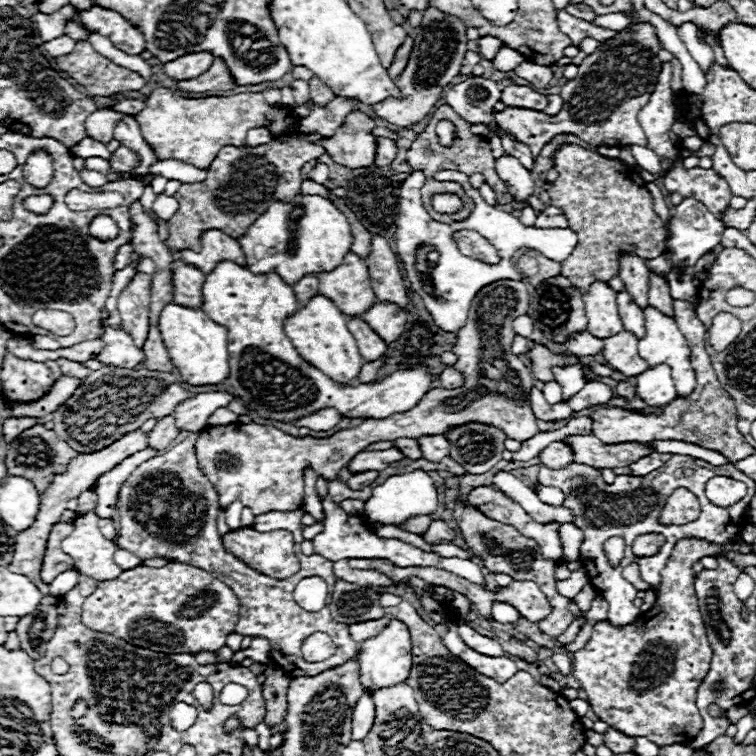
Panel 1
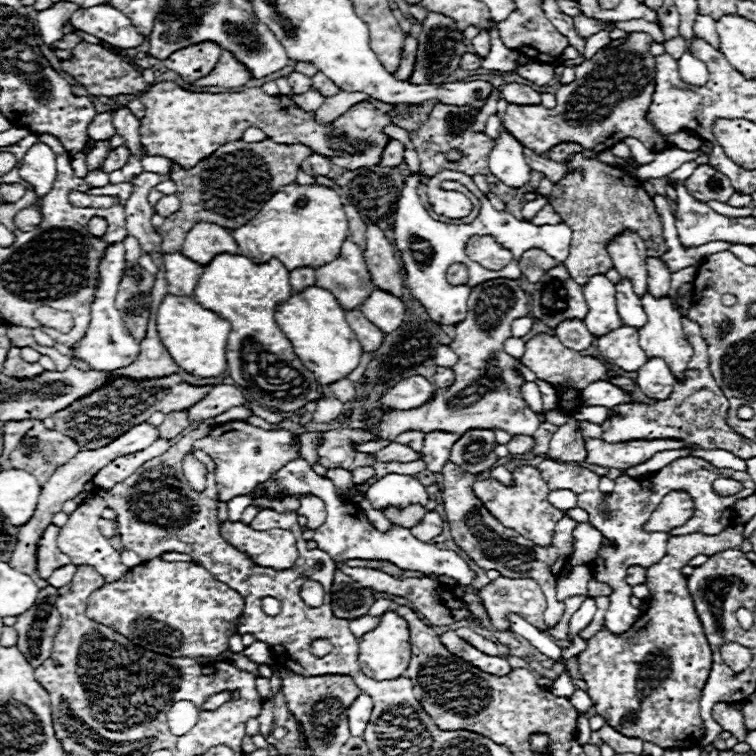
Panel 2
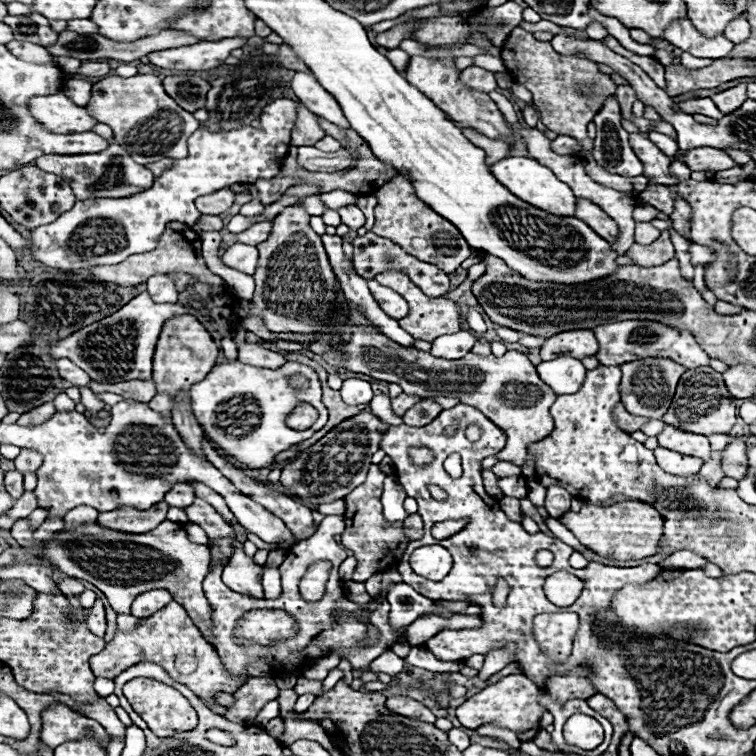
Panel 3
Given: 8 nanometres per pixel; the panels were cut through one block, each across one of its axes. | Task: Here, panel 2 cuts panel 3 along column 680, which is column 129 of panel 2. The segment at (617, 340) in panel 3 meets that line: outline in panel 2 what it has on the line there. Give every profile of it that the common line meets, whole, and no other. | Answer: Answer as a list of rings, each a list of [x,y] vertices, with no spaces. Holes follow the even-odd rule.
[[[112,244],[104,256],[104,260],[100,262],[100,284],[96,290],[96,298],[92,302],[92,320],[88,326],[86,336],[74,344],[72,352],[80,358],[86,360],[94,370],[104,370],[104,372],[112,372],[118,368],[124,368],[128,364],[132,364],[132,360],[136,360],[136,356],[140,354],[140,344],[132,338],[130,330],[126,328],[120,312],[114,306],[114,298],[116,298],[116,290],[118,290],[118,282],[124,270],[124,244]]]

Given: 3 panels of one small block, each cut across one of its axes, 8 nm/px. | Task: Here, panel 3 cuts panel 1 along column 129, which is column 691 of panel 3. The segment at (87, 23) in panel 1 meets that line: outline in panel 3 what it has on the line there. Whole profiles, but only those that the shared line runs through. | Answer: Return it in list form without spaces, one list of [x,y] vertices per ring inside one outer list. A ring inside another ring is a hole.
[[[688,18],[670,22],[664,30],[664,40],[700,58],[726,58],[728,52],[732,50],[730,40],[726,40],[724,36],[714,36],[714,38],[704,36],[694,28],[694,24],[690,24]]]

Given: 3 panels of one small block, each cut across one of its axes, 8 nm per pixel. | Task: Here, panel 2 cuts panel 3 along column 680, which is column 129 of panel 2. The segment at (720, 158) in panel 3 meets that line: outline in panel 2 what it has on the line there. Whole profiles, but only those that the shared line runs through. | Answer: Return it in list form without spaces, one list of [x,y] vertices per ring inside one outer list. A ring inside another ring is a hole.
[[[120,146],[120,148],[112,150],[112,152],[108,152],[108,158],[106,158],[102,170],[104,170],[104,172],[112,172],[112,170],[116,170],[116,168],[122,168],[128,160],[130,160],[128,148],[126,148],[126,146]]]

